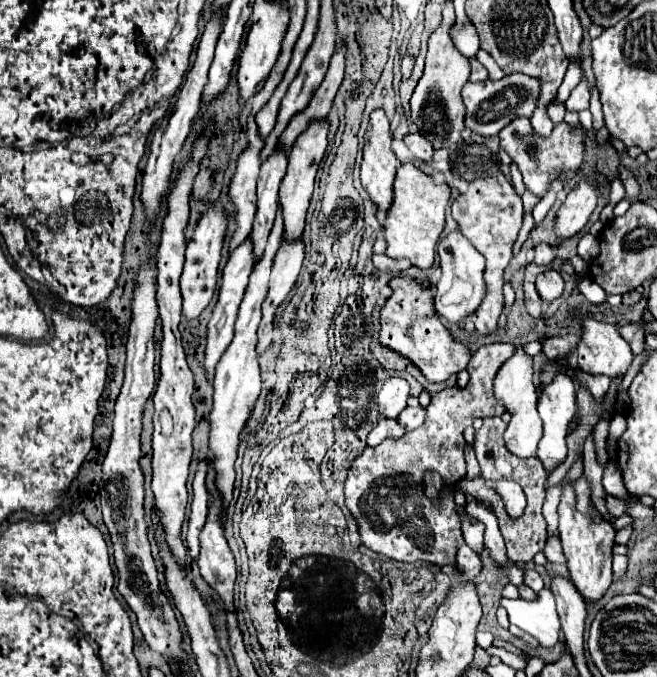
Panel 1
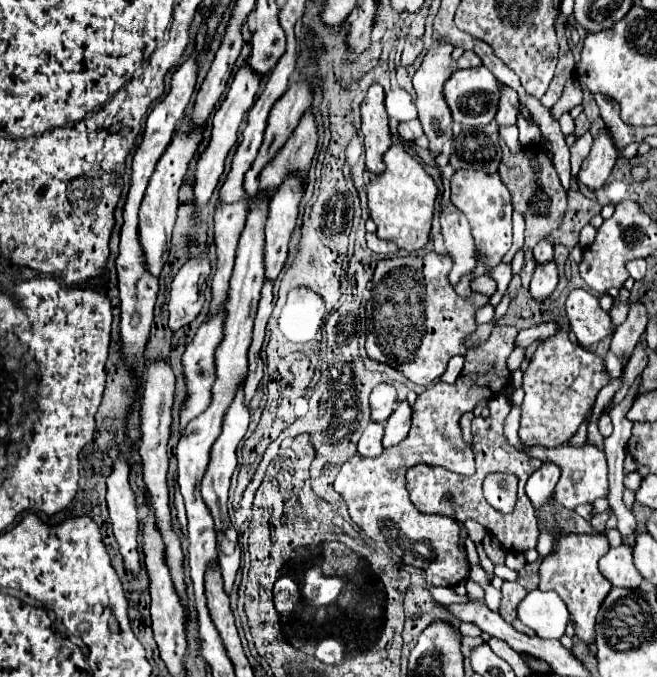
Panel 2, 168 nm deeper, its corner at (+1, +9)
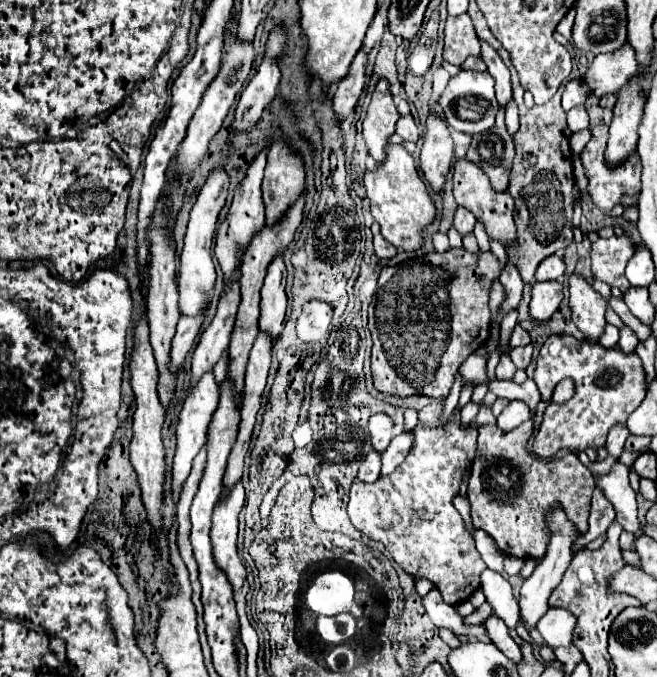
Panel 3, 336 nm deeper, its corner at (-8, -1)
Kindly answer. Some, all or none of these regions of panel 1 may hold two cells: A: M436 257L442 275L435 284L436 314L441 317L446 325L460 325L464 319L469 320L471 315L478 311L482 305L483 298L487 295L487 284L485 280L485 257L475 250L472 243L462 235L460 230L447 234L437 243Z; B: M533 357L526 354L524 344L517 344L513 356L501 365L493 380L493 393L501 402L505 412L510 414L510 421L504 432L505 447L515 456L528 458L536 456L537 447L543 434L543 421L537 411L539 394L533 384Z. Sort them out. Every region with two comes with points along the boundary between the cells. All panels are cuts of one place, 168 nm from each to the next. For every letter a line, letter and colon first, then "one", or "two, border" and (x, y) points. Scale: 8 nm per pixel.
A: one
B: one

